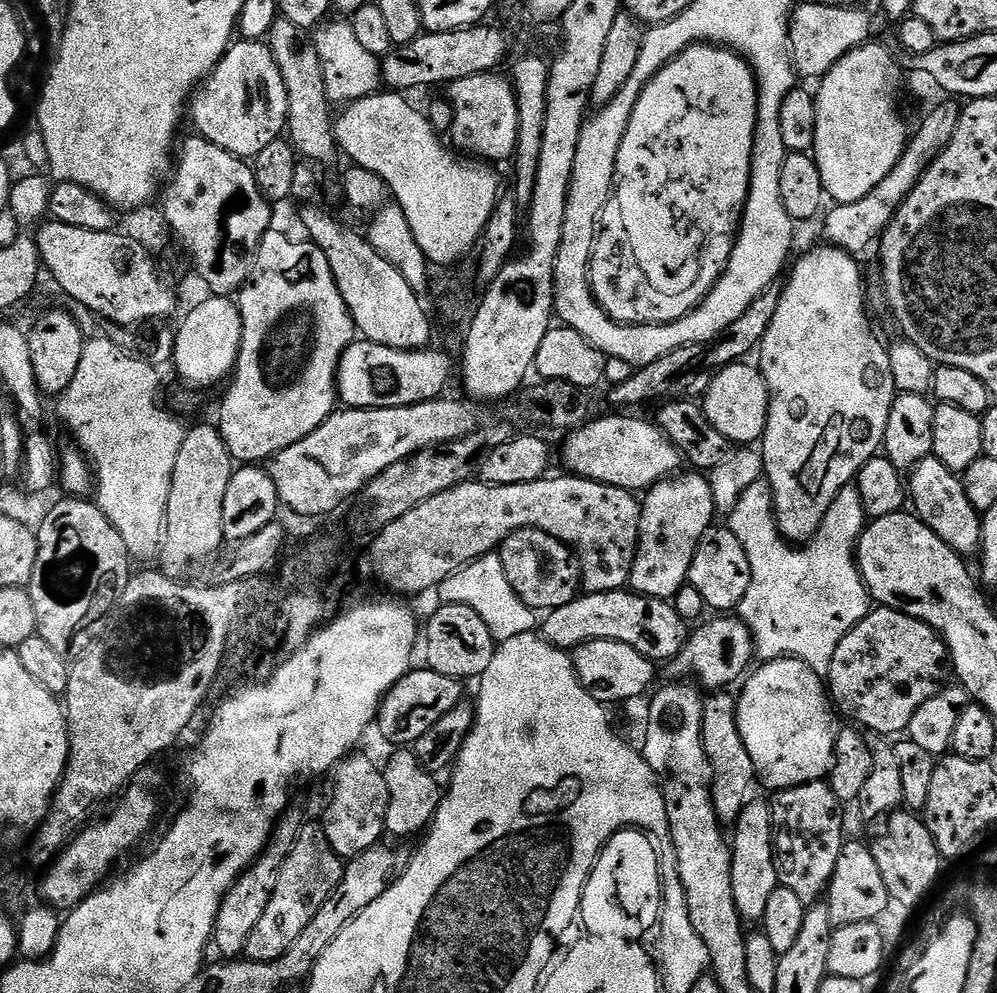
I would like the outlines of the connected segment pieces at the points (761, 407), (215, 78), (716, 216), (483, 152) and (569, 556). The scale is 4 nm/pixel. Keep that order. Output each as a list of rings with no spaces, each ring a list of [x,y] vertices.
[[[737,362],[728,364],[725,368],[720,369],[715,376],[707,381],[706,389],[708,393],[702,399],[702,407],[710,426],[722,434],[734,446],[752,446],[763,437],[766,426],[768,425],[768,407],[770,406],[770,394],[768,393],[768,383],[764,373],[759,367],[752,362]]]
[[[237,39],[228,53],[220,59],[215,70],[209,74],[208,79],[195,89],[190,100],[190,120],[191,116],[192,124],[196,127],[193,129],[199,135],[214,146],[241,158],[255,158],[270,142],[281,139],[288,127],[286,82],[282,82],[282,70],[278,70],[278,62],[274,62],[267,43]]]
[[[692,44],[685,52],[660,68],[646,85],[634,106],[634,114],[630,114],[622,146],[618,146],[616,179],[612,186],[612,195],[608,197],[608,205],[598,221],[596,241],[592,247],[592,267],[588,269],[592,296],[596,299],[597,306],[603,309],[607,319],[616,320],[620,324],[673,324],[675,320],[693,312],[708,297],[708,292],[728,265],[732,247],[736,245],[736,234],[740,231],[740,220],[744,217],[752,177],[757,106],[756,75],[752,73],[751,66],[736,52],[714,44]]]
[[[483,72],[447,85],[446,92],[447,103],[452,105],[451,143],[465,157],[481,162],[511,161],[518,142],[518,102],[511,81],[503,80],[500,74]]]
[[[518,528],[507,534],[509,536],[498,549],[502,570],[506,570],[506,579],[514,594],[522,598],[527,608],[547,614],[574,602],[581,595],[580,562],[570,548],[558,542],[558,538],[533,528]]]

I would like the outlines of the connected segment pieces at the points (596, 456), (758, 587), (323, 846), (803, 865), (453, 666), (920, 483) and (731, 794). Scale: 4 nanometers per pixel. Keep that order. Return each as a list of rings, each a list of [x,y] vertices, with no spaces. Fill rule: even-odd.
[[[604,416],[601,420],[591,419],[584,427],[575,429],[565,440],[568,441],[564,444],[564,464],[571,475],[618,486],[633,494],[643,494],[658,481],[667,480],[681,471],[680,451],[660,429],[659,423],[652,421],[651,424],[650,421],[639,420],[636,416]]]
[[[752,448],[733,451],[728,460],[711,469],[709,475],[716,509],[722,514],[732,511],[732,521],[730,521],[732,533],[738,538],[738,542],[742,542],[742,550],[746,550],[746,558],[750,558],[750,590],[746,598],[742,598],[738,616],[750,630],[755,655],[761,661],[792,657],[802,661],[824,678],[830,670],[834,650],[838,650],[838,642],[842,642],[845,634],[854,630],[854,626],[858,626],[858,622],[862,622],[862,618],[868,616],[874,604],[860,576],[860,568],[856,564],[856,543],[860,541],[860,535],[864,533],[866,527],[862,498],[855,486],[849,486],[836,495],[834,502],[830,502],[830,510],[826,510],[826,518],[822,518],[819,530],[807,545],[808,553],[800,560],[800,584],[788,588],[792,584],[792,567],[796,564],[796,552],[792,549],[795,547],[780,534],[780,527],[776,524],[772,488],[767,479],[763,478],[763,455],[759,451],[754,451],[756,450]]]
[[[305,823],[282,866],[278,886],[274,886],[274,898],[270,898],[266,914],[254,926],[254,934],[250,934],[247,959],[269,964],[282,958],[302,938],[302,930],[314,922],[314,914],[336,893],[344,877],[344,865],[345,861],[330,846],[323,827],[319,823]]]
[[[823,779],[782,789],[771,798],[772,857],[779,887],[794,890],[806,902],[819,901],[827,893],[834,866],[838,866],[838,854],[842,854],[846,843],[845,809]]]
[[[441,603],[439,607],[428,620],[427,667],[461,682],[468,682],[471,676],[480,678],[494,658],[498,641],[490,634],[490,630],[486,630],[486,622],[482,622],[482,618],[478,618],[470,606]]]
[[[928,456],[912,469],[906,480],[906,492],[910,497],[911,511],[919,520],[926,522],[926,526],[930,526],[930,530],[946,542],[946,546],[965,558],[975,557],[979,553],[981,513],[970,506],[963,479],[949,470],[937,456]]]
[[[716,690],[705,699],[702,710],[702,742],[712,764],[712,805],[716,817],[724,826],[735,825],[739,820],[750,803],[748,795],[752,786],[757,783],[754,762],[739,733],[736,705],[737,697],[731,691]]]

